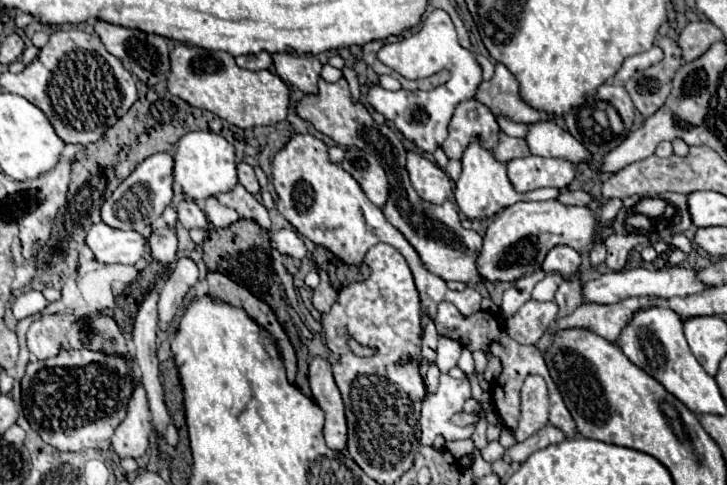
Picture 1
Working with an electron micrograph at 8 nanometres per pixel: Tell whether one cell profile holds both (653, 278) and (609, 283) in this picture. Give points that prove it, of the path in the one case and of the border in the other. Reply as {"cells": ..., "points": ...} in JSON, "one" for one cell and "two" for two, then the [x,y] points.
{"cells":"one","points":[[631,278]]}

